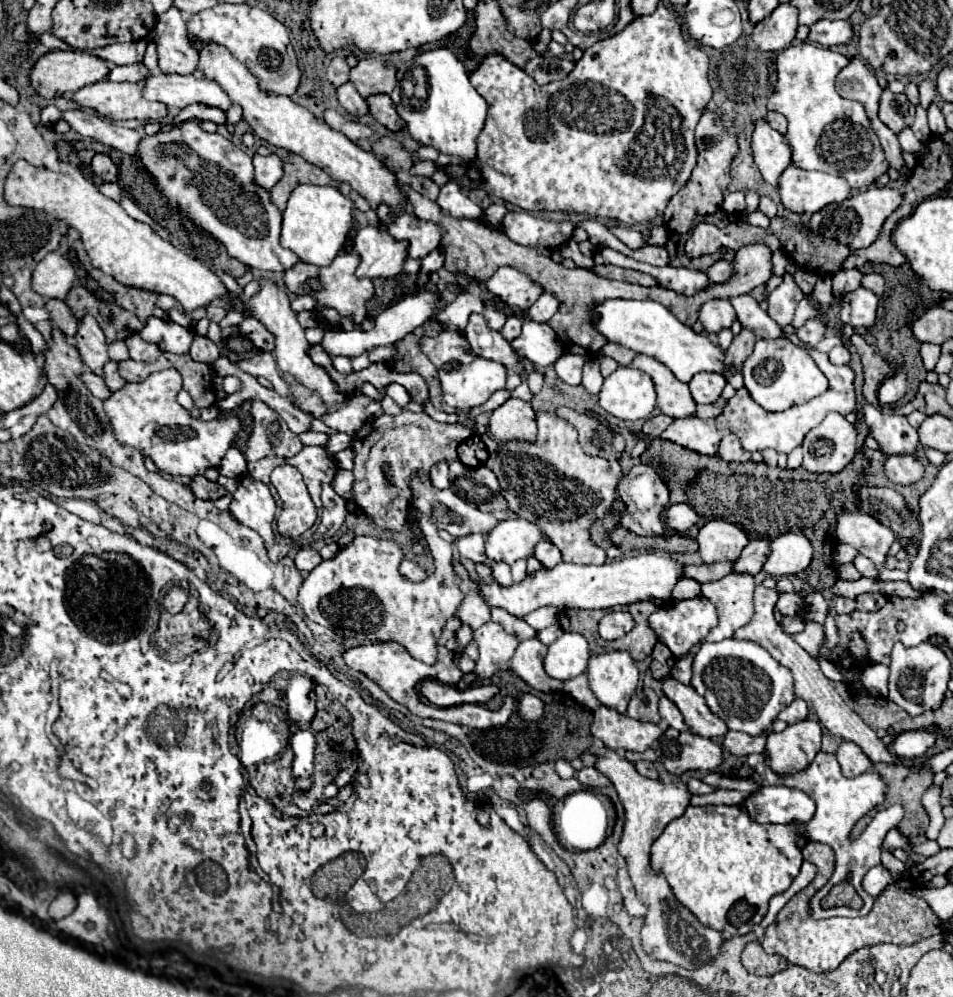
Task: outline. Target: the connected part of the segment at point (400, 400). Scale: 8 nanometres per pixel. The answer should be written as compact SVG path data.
M391 383L391 385L385 389L385 393L387 393L399 407L405 407L407 403L413 401L411 395L407 393L407 389L405 389L403 385L397 385L397 383Z

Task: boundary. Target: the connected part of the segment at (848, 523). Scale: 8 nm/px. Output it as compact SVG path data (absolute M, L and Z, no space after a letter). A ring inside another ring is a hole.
M843 513L837 519L837 541L839 544L853 545L861 555L871 559L883 581L905 581L907 573L897 569L887 569L885 560L895 541L891 529L881 525L867 513Z

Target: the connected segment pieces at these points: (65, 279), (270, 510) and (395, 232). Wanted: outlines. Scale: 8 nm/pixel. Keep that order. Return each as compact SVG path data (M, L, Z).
M49 253L41 263L37 263L33 271L31 287L35 293L49 297L49 299L65 299L73 281L75 281L75 269L71 267L71 261L63 255Z
M249 475L241 477L237 491L233 493L233 501L229 505L233 519L245 527L251 527L261 535L267 547L267 557L277 563L289 553L287 545L277 545L273 537L273 519L275 519L275 499L267 485L251 479Z
M381 205L377 209L377 217L387 223L389 235L397 241L407 241L407 257L411 259L423 259L429 255L433 249L439 247L443 231L435 223L425 223L419 221L413 213L399 215L395 221L391 219L391 209L387 205Z

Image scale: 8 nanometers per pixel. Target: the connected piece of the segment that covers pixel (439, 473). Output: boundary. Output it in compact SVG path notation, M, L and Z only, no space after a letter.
M445 461L435 463L431 467L431 479L437 489L447 489L449 487L449 463L445 463Z

